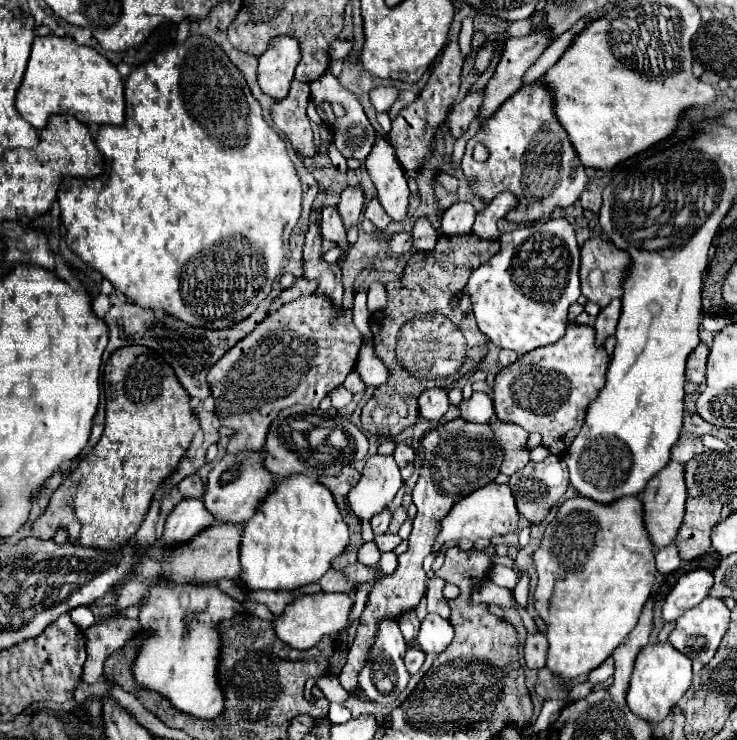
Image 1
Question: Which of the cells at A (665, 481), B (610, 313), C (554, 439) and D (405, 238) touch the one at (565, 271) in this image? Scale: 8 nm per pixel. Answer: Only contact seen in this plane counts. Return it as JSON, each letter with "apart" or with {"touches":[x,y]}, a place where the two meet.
{"A":"apart","B":"apart","C":{"touches":[548,345]},"D":"apart"}

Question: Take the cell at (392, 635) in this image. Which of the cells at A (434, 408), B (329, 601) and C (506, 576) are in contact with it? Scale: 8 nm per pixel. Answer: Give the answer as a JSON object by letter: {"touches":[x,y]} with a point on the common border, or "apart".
{"A":"apart","B":"apart","C":"apart"}

